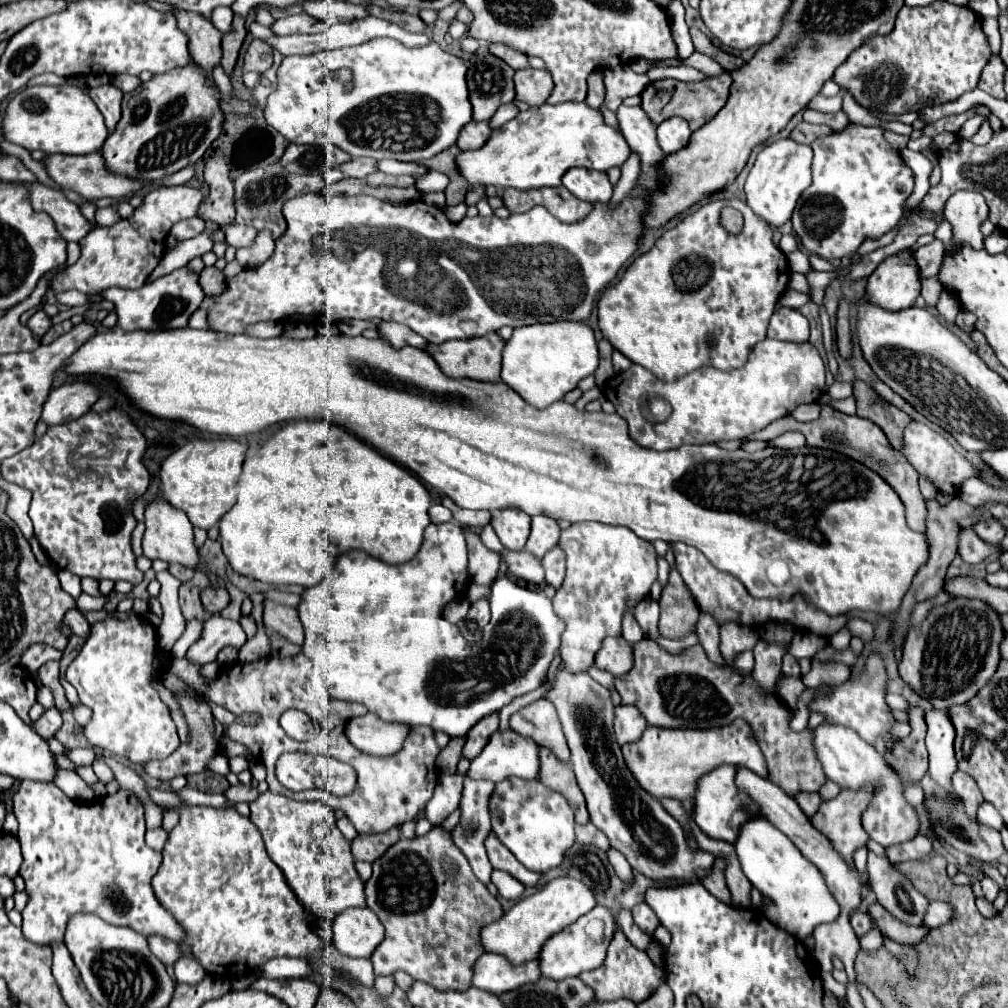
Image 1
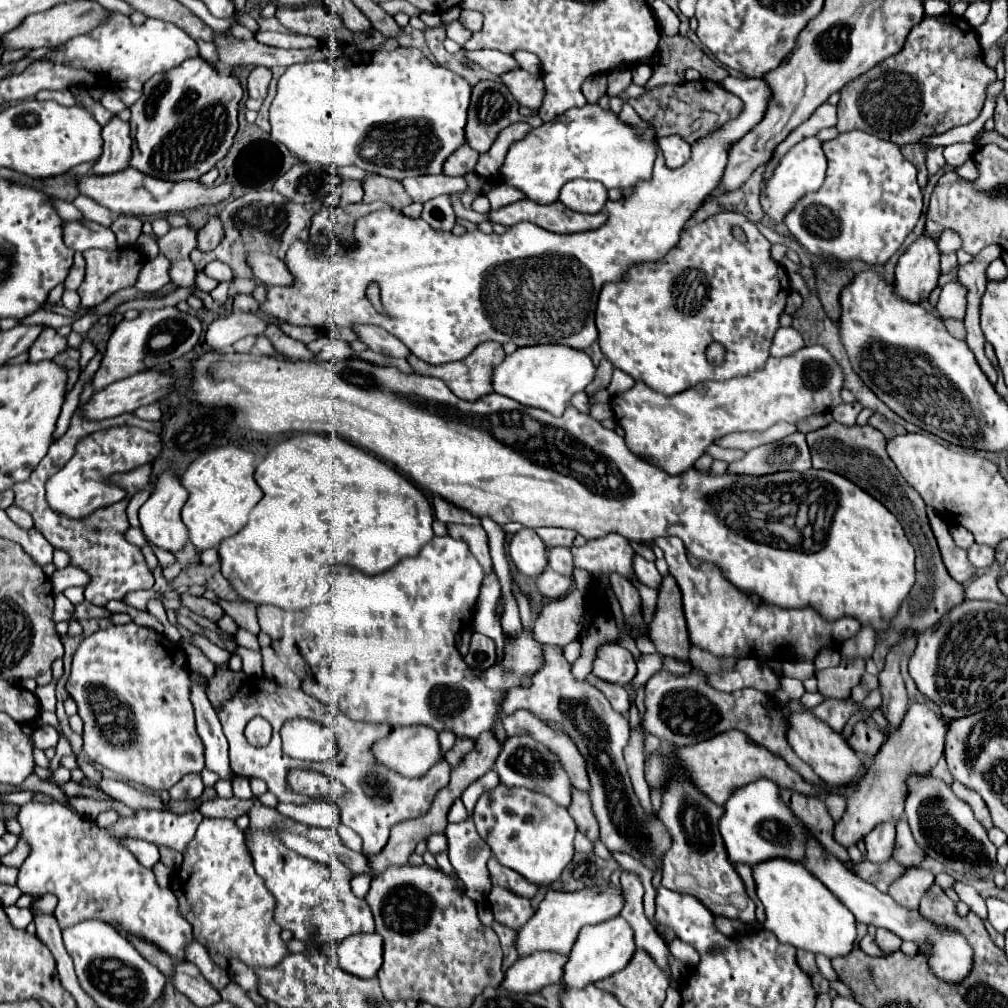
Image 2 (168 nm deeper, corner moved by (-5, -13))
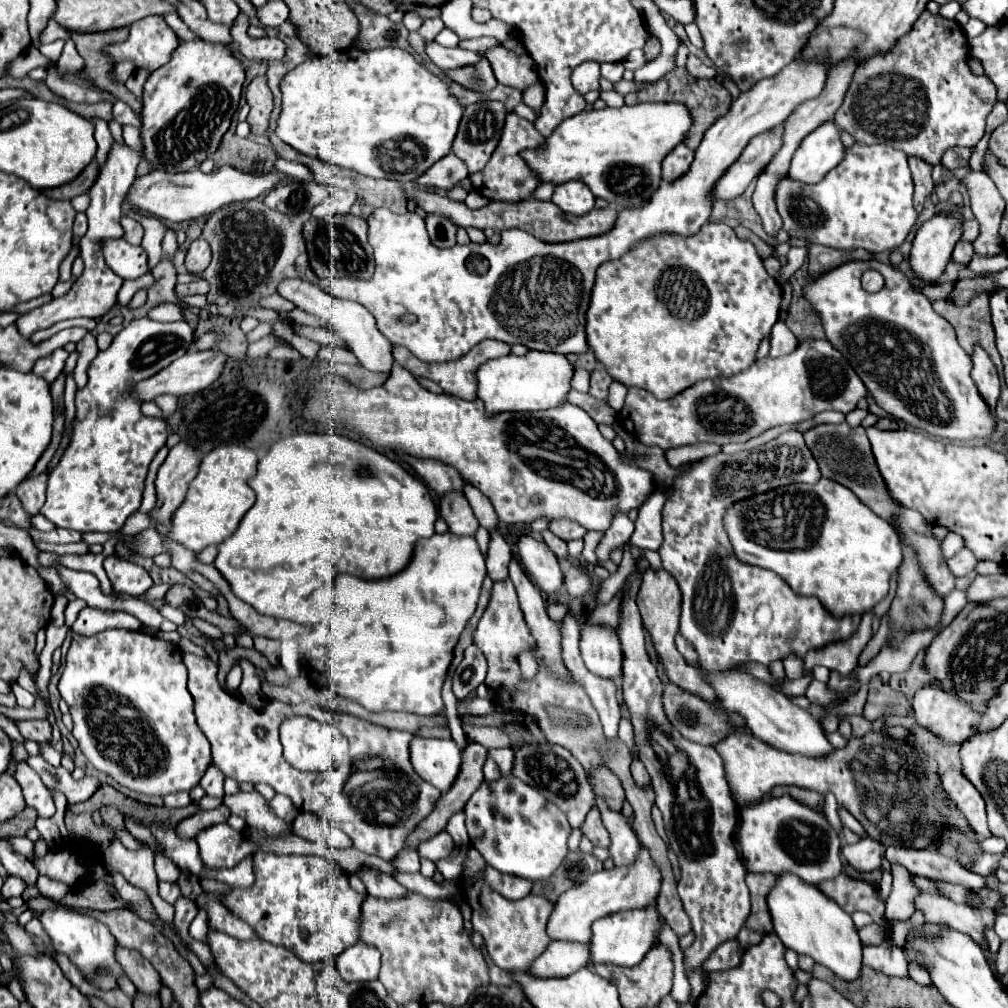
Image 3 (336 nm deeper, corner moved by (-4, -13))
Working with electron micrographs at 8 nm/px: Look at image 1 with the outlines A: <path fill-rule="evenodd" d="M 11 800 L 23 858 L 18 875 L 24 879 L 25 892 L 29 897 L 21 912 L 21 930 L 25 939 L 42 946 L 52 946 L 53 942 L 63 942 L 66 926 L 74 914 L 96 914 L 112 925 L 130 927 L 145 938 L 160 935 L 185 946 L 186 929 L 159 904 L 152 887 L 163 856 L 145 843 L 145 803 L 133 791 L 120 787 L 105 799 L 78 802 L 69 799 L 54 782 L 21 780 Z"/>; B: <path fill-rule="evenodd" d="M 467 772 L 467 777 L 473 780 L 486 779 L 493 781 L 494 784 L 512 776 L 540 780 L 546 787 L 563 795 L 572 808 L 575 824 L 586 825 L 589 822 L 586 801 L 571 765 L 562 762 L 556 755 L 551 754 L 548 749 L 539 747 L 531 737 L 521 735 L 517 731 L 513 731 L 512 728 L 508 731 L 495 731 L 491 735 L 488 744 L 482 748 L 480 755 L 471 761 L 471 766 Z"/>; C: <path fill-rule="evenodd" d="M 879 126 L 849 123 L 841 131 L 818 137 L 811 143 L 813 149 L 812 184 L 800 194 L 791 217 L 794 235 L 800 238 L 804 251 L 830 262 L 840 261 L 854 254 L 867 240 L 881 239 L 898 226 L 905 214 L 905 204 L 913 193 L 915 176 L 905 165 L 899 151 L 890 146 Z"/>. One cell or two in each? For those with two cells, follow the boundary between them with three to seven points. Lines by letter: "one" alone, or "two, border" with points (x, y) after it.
A: one
B: two, border (541, 748), (538, 751), (538, 762), (540, 764), (538, 768), (539, 779)
C: one

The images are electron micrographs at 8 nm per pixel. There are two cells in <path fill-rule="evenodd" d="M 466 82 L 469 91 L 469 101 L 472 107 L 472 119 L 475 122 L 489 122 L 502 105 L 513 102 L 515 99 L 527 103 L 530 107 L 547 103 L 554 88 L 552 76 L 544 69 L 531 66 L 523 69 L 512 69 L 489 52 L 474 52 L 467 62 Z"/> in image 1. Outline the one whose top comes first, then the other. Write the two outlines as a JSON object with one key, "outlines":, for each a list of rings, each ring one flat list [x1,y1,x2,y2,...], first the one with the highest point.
{"outlines":[[[489,52,473,53,467,62,466,75,471,121,489,122,496,110,515,100,514,72,515,69]],[[531,66,515,69,513,80,516,90,515,99,527,103,530,107,547,103,554,88,552,76,547,70]]]}

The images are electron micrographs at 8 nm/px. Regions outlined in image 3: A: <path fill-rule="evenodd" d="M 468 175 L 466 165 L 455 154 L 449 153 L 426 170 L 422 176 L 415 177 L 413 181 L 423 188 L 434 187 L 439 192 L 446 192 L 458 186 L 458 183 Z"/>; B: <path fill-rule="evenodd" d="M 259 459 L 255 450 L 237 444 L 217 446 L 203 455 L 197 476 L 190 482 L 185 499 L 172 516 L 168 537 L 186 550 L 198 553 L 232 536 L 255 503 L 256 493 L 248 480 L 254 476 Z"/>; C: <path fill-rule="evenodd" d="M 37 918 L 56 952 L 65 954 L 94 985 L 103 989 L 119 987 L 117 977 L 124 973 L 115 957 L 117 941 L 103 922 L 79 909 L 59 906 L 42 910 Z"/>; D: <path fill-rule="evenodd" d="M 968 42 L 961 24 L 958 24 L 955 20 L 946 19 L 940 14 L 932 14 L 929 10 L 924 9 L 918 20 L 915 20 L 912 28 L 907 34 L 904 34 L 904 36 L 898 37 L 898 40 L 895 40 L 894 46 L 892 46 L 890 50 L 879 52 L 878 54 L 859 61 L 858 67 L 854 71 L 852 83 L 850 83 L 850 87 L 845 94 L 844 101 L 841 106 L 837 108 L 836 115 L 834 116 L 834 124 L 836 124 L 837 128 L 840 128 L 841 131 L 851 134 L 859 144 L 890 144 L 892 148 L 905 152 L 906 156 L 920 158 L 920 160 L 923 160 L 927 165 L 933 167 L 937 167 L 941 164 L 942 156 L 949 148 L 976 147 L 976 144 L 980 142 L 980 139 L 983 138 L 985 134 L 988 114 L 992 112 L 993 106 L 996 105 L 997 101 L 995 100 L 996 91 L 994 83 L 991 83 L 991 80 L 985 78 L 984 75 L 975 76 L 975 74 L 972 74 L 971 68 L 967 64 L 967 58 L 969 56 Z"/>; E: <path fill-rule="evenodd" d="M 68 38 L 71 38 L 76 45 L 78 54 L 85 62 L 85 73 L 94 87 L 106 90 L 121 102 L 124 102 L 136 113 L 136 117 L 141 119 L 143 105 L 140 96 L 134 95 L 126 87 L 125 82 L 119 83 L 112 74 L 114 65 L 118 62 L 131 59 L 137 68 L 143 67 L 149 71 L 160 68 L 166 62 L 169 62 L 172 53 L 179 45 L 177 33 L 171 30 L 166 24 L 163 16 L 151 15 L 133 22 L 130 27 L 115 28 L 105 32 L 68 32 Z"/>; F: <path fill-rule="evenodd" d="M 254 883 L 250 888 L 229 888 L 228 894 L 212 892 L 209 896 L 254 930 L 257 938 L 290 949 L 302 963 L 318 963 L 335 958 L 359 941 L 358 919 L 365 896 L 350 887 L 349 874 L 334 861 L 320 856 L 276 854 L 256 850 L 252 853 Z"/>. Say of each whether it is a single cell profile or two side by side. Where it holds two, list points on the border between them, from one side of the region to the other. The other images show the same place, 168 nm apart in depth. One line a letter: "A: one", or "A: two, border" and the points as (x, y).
A: one
B: one
C: one
D: one
E: two, border (129, 27), (128, 35), (124, 41), (113, 43), (104, 49), (115, 64)
F: one

